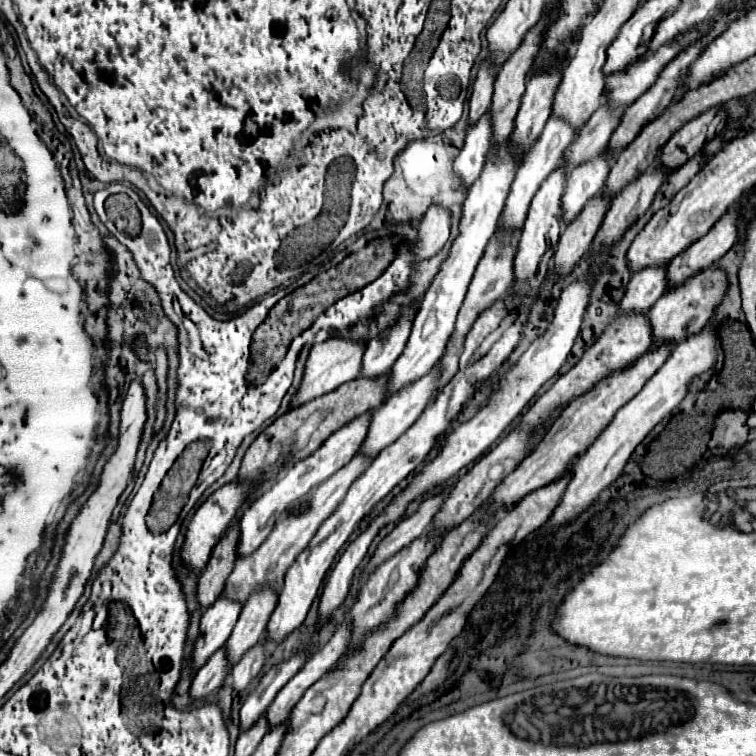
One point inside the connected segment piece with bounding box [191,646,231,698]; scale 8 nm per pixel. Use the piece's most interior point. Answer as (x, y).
(212, 675)

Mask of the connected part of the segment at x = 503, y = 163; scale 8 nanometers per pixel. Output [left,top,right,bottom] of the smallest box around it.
[385,140,519,400]

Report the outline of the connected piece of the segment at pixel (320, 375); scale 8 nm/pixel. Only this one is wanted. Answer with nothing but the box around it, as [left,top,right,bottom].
[291,338,365,406]

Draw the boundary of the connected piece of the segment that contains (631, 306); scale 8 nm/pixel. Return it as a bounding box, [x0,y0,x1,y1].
[619,268,667,314]

